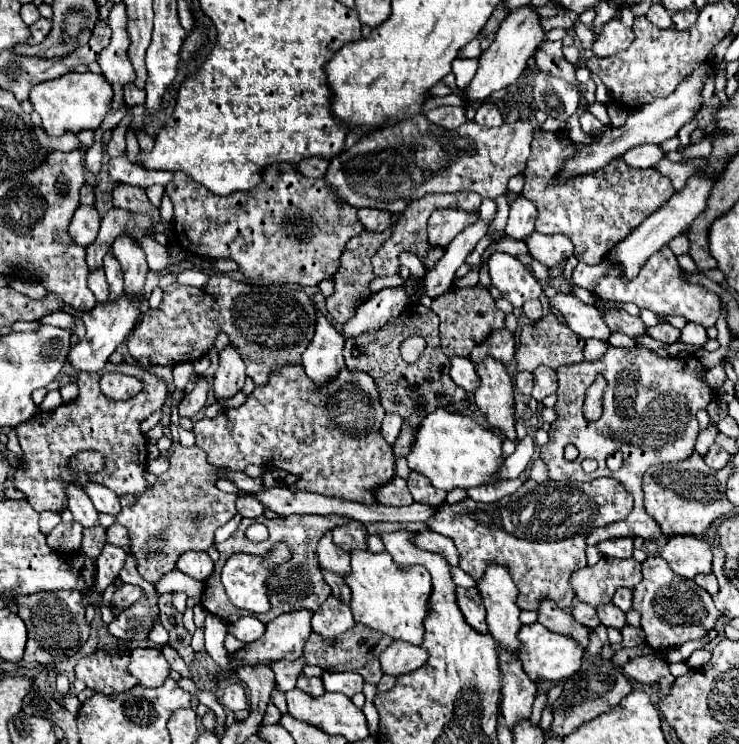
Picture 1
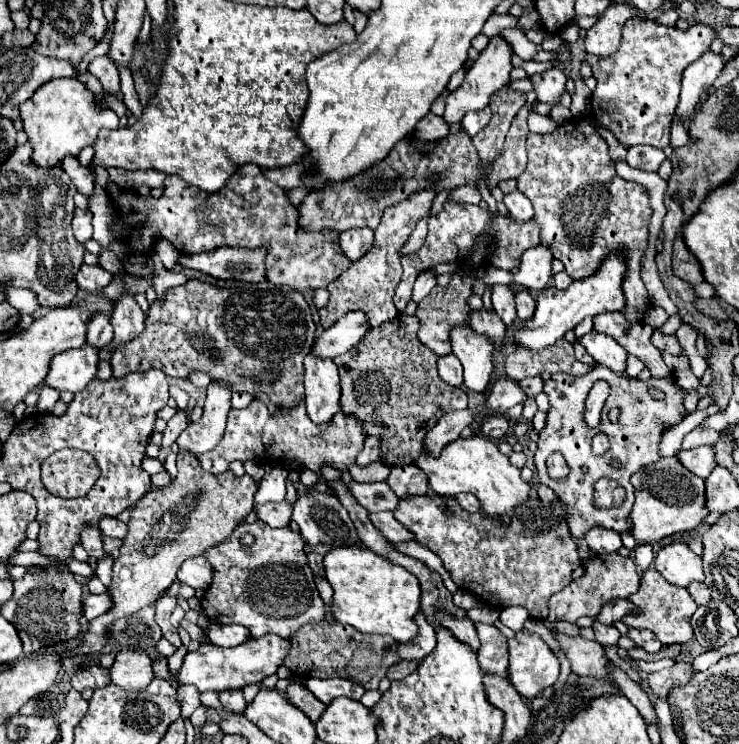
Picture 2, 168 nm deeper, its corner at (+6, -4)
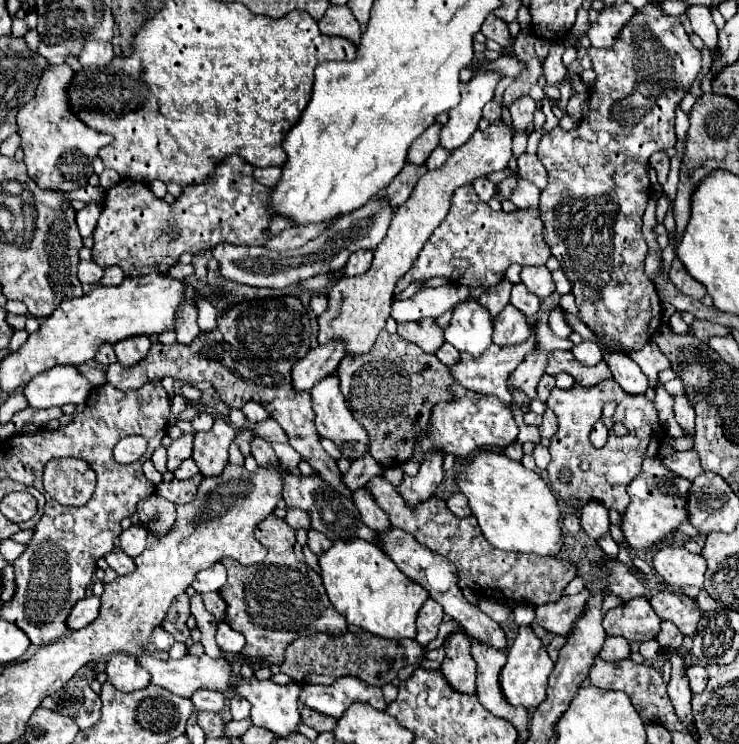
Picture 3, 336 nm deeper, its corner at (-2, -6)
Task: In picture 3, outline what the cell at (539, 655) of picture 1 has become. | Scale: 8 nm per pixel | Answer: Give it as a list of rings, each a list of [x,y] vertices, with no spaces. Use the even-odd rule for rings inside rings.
[[[521,625],[517,639],[507,653],[507,663],[499,675],[499,687],[503,691],[503,697],[513,707],[521,705],[525,709],[535,709],[547,695],[547,679],[551,671],[553,671],[553,661],[549,659],[545,645],[541,643],[541,639],[537,639],[531,625]]]

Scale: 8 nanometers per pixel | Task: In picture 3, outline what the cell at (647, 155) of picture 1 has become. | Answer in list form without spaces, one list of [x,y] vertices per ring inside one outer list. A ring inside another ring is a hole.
[[[655,153],[655,155],[651,157],[651,167],[655,169],[659,183],[665,185],[667,173],[669,173],[669,157],[667,157],[665,153]]]

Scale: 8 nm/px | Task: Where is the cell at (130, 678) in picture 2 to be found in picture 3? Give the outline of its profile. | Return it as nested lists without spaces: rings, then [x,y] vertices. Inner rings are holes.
[[[109,655],[105,661],[105,675],[107,683],[115,689],[131,693],[149,685],[149,671],[139,665],[137,659],[131,655]]]

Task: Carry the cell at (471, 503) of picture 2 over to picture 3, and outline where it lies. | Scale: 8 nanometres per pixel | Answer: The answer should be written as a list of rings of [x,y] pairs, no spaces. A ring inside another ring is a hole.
[[[455,491],[447,497],[447,507],[451,509],[451,513],[455,513],[457,517],[469,517],[471,515],[471,509],[467,505],[467,499],[461,491]]]

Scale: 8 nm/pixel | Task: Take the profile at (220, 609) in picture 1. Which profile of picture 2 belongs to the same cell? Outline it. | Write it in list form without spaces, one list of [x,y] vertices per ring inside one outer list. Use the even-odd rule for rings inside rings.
[[[255,521],[253,525],[239,523],[223,545],[207,549],[207,561],[211,561],[217,573],[201,599],[203,613],[213,623],[241,623],[251,629],[251,637],[263,637],[267,633],[291,637],[299,627],[323,621],[325,605],[317,593],[303,547],[301,533],[289,527],[273,529],[263,525],[263,521]],[[243,533],[255,535],[251,547],[241,547],[239,537]]]

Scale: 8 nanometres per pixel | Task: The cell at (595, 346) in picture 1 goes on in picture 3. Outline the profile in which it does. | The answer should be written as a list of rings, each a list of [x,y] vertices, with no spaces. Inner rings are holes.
[[[583,341],[579,345],[575,345],[571,349],[571,353],[575,355],[575,359],[583,365],[595,365],[599,363],[599,359],[603,359],[603,353],[601,353],[601,347],[593,341]]]

